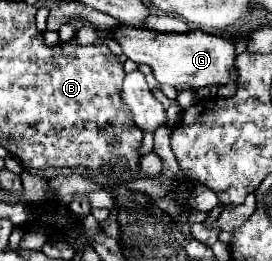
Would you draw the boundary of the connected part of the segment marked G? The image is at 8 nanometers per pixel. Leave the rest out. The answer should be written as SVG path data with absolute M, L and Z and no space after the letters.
M120 25L112 29L112 39L122 47L122 53L130 61L150 65L160 85L192 85L194 89L198 89L210 83L222 85L228 79L236 79L234 43L200 29L188 33L158 33Z

